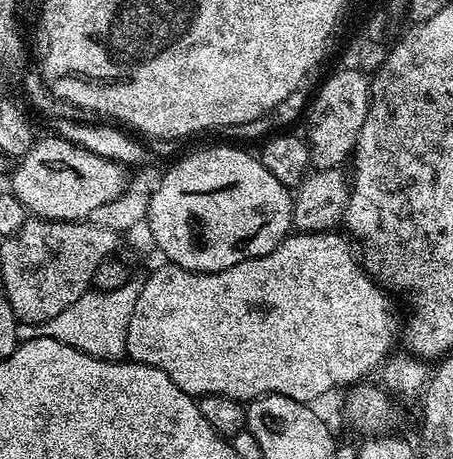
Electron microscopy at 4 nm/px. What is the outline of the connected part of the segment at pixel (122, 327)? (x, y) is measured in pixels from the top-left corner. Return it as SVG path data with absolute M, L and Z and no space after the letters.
M131 278L124 286L116 290L85 292L68 310L60 310L56 318L43 324L22 324L20 336L22 340L35 340L37 336L56 338L76 350L97 360L118 360L126 356L126 335L128 322L132 322L132 310L136 310L136 298L140 298L141 283Z

